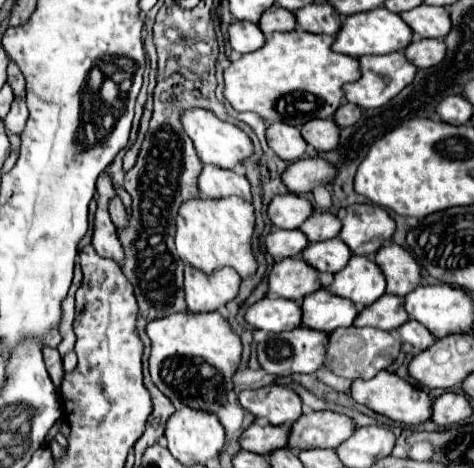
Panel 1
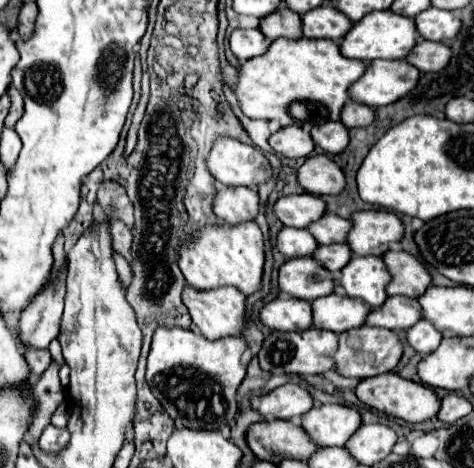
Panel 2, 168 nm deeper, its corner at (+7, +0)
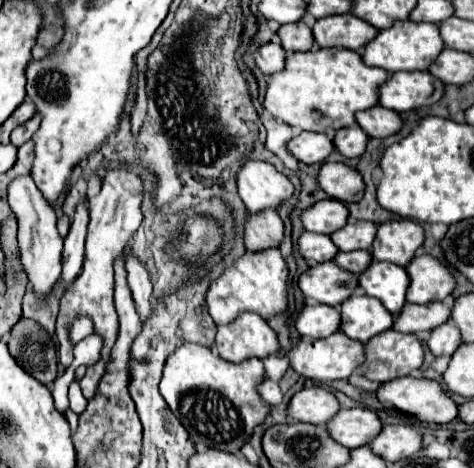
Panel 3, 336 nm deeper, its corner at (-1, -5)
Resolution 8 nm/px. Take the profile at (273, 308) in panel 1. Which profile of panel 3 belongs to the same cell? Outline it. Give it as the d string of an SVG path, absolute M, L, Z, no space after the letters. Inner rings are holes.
M306 298L304 310L296 318L296 330L304 338L326 338L340 330L338 308L324 306L314 298Z

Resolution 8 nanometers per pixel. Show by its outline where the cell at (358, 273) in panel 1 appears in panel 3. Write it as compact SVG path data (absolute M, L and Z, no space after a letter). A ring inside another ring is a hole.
M374 260L358 278L366 294L378 298L388 312L398 314L406 304L406 290L410 286L406 268Z

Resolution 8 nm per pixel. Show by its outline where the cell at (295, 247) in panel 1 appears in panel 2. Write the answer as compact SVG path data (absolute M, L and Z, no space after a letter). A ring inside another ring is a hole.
M282 227L276 237L276 247L286 259L310 255L318 243L312 235L308 235L306 229L292 229L292 227Z

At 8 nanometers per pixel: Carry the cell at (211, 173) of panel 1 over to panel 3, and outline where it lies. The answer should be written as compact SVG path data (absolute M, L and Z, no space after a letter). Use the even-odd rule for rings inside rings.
M262 210L250 214L244 230L244 244L248 252L278 248L284 238L284 224L276 210Z

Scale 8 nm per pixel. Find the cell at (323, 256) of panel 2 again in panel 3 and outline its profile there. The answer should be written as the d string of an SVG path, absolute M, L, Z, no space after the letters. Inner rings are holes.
M368 250L338 252L336 258L334 258L334 262L336 262L340 268L348 270L348 272L360 274L360 272L364 272L364 270L370 266L370 262L372 262L372 254L370 254Z

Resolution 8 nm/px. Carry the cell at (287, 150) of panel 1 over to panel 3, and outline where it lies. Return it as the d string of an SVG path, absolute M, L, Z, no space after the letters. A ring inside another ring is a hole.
M300 132L288 142L288 152L304 164L324 162L332 150L334 150L332 140L326 134L318 132Z

